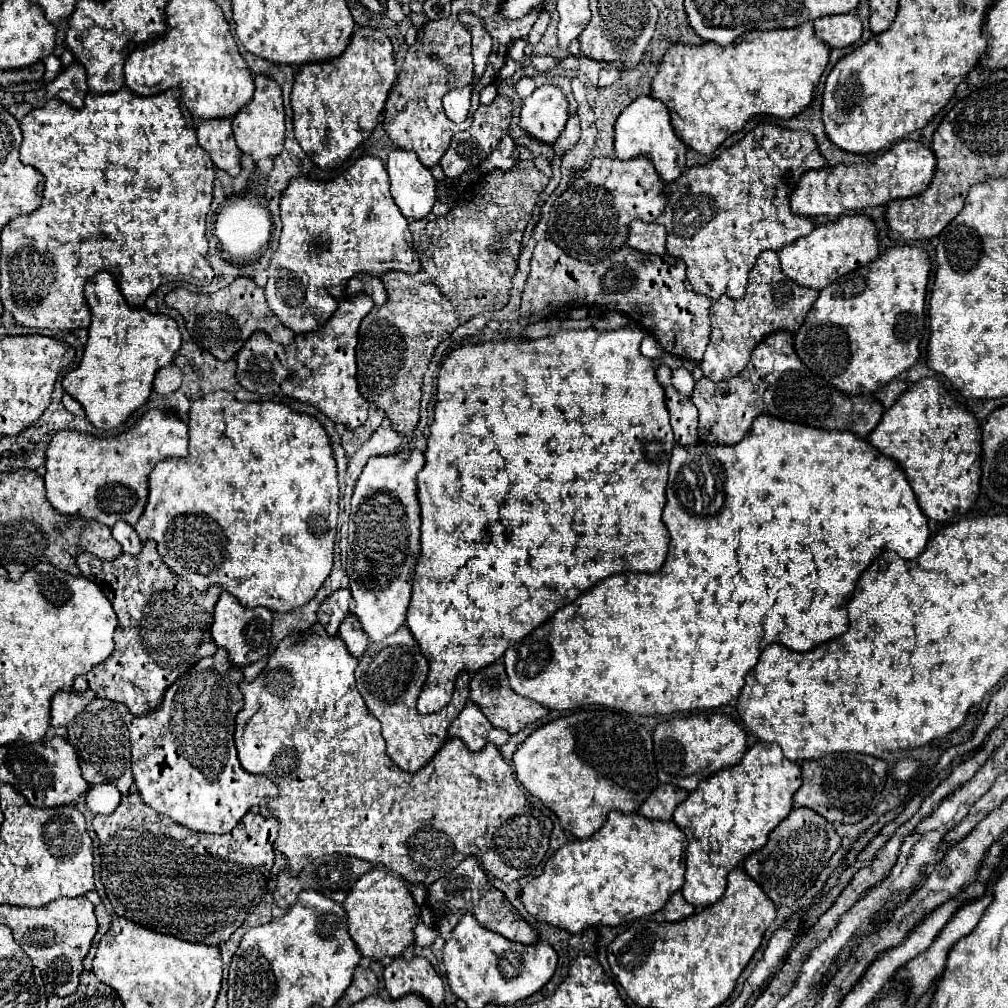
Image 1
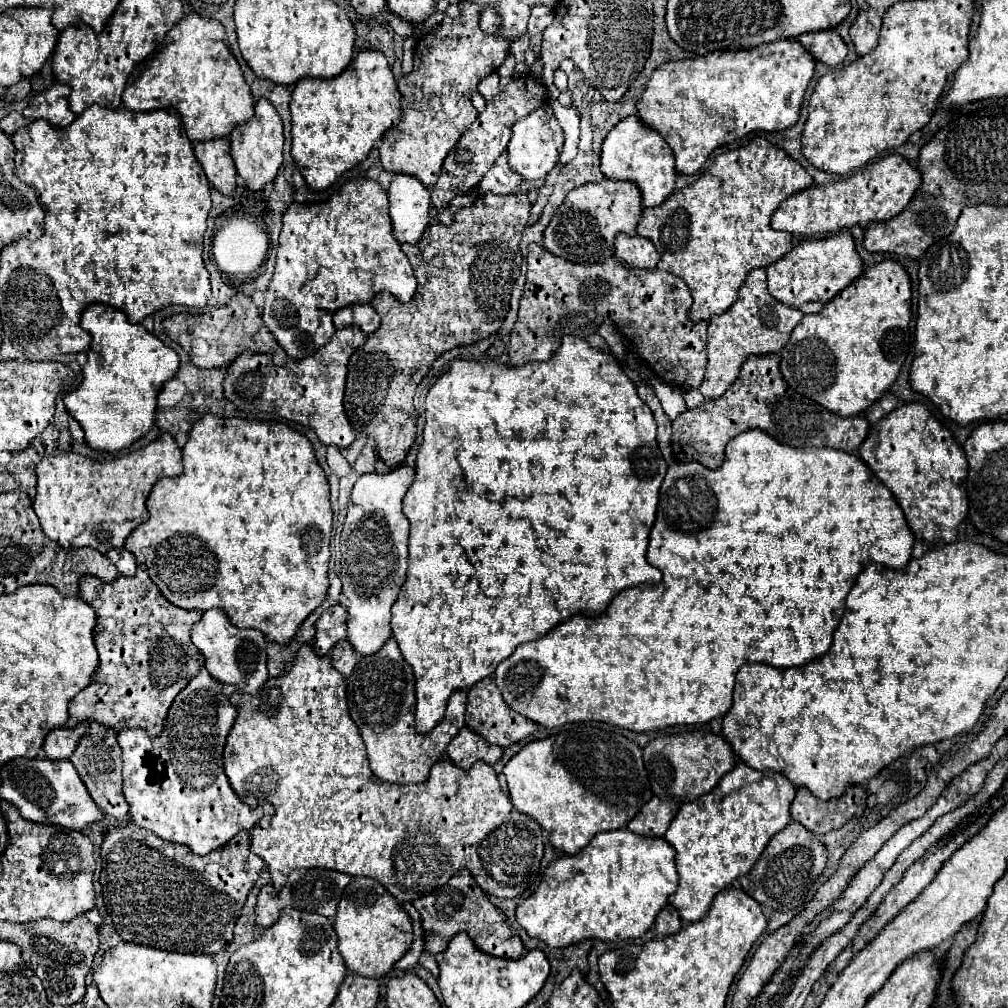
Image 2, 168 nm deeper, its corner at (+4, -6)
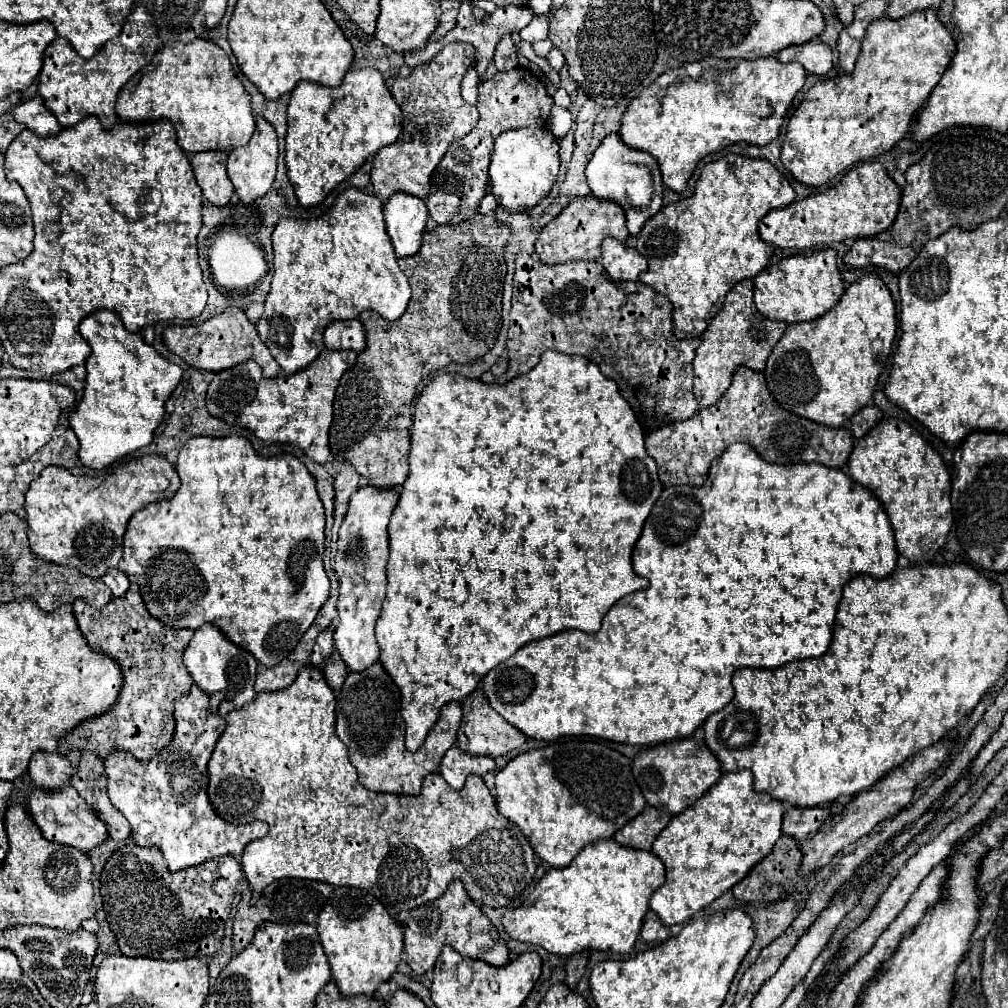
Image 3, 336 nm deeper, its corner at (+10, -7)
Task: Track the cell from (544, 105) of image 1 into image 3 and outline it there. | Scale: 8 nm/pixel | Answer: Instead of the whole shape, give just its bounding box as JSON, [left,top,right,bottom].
[489,129,559,211]

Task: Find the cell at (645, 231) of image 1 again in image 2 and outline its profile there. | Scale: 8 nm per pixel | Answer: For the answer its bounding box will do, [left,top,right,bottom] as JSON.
[615,234,659,270]

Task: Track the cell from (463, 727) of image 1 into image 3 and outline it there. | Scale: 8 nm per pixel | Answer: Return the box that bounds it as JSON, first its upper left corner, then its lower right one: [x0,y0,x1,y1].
[441,745,495,789]

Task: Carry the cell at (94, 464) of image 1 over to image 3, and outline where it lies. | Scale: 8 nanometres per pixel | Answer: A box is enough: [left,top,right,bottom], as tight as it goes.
[25,453,179,577]

